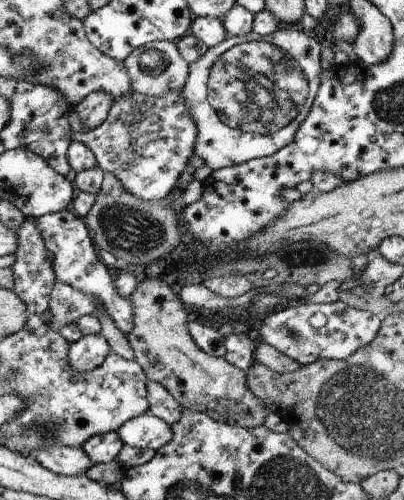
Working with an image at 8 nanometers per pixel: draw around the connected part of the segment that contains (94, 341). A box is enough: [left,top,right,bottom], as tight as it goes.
[67,334,111,374]

